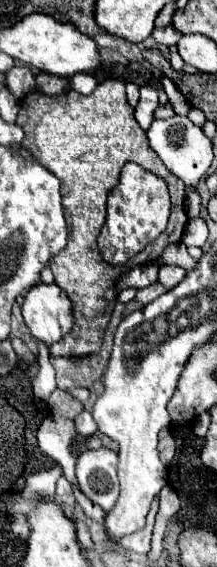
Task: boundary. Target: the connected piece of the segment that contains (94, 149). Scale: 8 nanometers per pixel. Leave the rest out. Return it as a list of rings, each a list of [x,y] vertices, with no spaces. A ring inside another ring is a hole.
[[[107,78],[105,82],[97,84],[97,88],[87,96],[75,90],[59,96],[31,92],[21,100],[17,124],[25,132],[23,146],[33,154],[37,162],[41,162],[61,180],[61,192],[65,192],[63,208],[67,220],[71,222],[69,244],[51,260],[49,268],[53,270],[59,288],[63,288],[73,302],[75,312],[79,314],[79,322],[69,336],[49,347],[51,357],[79,357],[97,352],[103,344],[103,334],[111,320],[111,308],[117,300],[117,282],[121,276],[131,272],[135,266],[159,258],[169,244],[183,240],[183,232],[189,220],[183,208],[185,184],[173,172],[169,172],[161,158],[149,148],[149,140],[139,128],[133,112],[135,110],[127,104],[125,82],[117,78]],[[125,162],[135,162],[165,180],[171,194],[171,216],[163,232],[163,248],[145,248],[135,258],[131,258],[127,266],[111,266],[97,252],[97,236],[105,224],[107,196],[119,184],[119,172]]]

